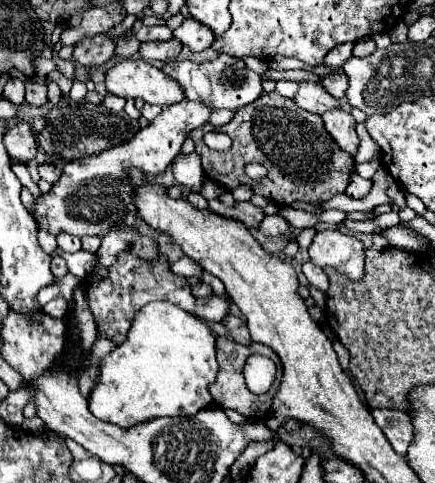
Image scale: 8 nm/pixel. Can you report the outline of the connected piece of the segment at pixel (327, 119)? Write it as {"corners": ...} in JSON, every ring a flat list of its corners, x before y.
{"corners":[[342,109,328,111,322,117,322,121,324,121,326,131,336,139,340,149,344,149,350,155,354,155,358,151,360,137,356,133,356,121,354,121,354,117,350,113,346,113]]}

